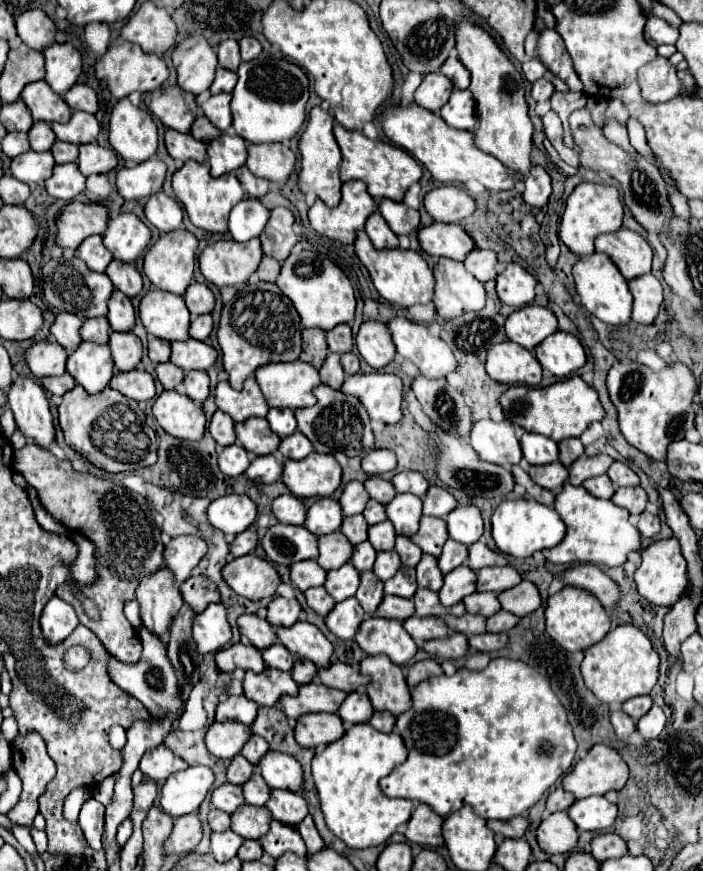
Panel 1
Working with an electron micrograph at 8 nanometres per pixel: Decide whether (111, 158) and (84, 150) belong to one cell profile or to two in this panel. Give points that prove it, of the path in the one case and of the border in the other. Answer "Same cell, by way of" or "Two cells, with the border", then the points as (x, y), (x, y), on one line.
Same cell, by way of (97, 150)

